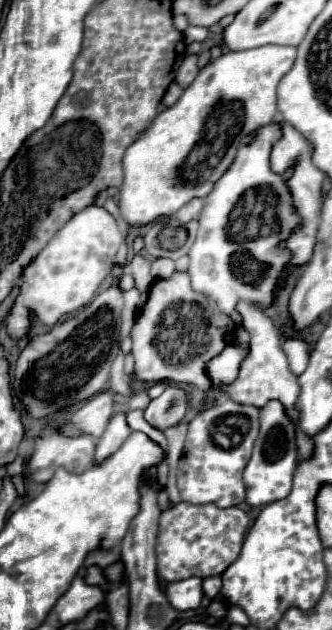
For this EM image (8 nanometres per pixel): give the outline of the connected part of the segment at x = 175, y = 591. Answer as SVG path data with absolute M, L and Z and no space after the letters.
M199 577L169 583L165 593L167 593L167 599L173 605L173 609L177 609L177 611L197 609L203 599L203 585L201 583L203 583L203 579L199 579Z

